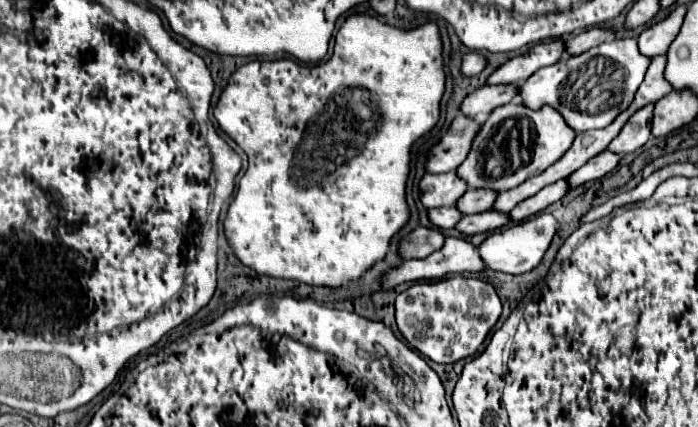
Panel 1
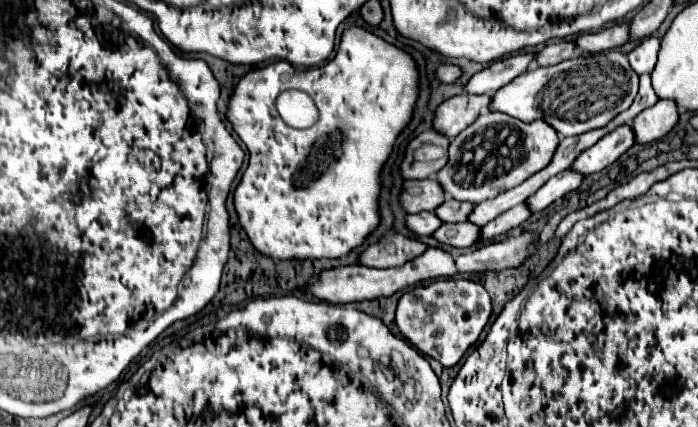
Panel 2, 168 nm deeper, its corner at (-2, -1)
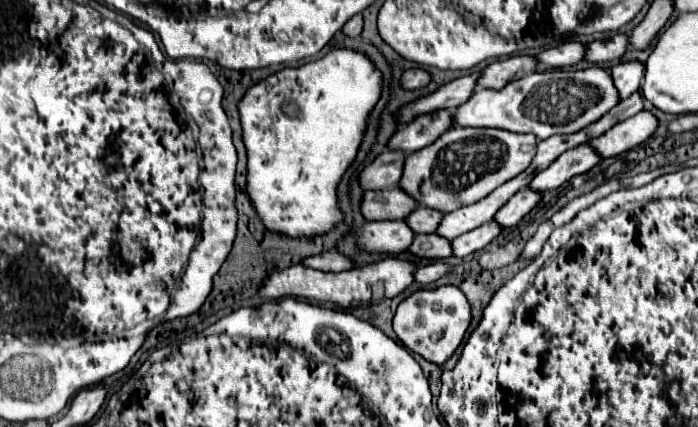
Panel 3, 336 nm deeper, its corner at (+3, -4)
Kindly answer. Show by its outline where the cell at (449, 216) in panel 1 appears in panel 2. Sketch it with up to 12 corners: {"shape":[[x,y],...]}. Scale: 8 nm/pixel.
{"shape":[[435,212],[407,216],[405,226],[415,236],[431,236],[441,226]]}

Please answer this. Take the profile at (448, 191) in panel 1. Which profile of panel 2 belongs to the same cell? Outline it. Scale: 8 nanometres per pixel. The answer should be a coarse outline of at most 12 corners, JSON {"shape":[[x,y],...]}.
{"shape":[[405,180],[399,204],[407,214],[435,210],[435,180]]}

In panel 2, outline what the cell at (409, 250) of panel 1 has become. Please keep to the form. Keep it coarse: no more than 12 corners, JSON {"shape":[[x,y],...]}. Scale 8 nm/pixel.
{"shape":[[385,234],[359,254],[369,268],[401,266],[427,246]]}

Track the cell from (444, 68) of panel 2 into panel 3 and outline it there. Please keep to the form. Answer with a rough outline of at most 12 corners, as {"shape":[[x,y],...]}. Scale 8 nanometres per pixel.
{"shape":[[408,69],[402,75],[406,89],[422,89],[432,77],[424,69]]}

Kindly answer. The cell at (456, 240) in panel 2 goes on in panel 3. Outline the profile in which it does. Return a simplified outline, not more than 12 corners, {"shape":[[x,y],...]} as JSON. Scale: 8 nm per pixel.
{"shape":[[416,235],[410,251],[416,257],[448,259],[452,241],[442,235]]}

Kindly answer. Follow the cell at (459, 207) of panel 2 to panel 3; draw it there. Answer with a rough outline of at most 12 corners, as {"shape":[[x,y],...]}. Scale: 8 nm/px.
{"shape":[[418,205],[406,217],[416,233],[436,233],[444,213]]}

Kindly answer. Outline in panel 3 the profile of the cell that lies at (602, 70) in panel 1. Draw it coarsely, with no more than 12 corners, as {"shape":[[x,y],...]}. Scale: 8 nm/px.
{"shape":[[548,69],[478,89],[454,125],[538,139],[620,103],[610,69]]}

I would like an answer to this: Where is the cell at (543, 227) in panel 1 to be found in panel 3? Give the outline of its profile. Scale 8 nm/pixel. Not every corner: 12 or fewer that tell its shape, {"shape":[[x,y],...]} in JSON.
{"shape":[[436,261],[416,271],[416,281],[434,283],[452,271],[450,263]]}

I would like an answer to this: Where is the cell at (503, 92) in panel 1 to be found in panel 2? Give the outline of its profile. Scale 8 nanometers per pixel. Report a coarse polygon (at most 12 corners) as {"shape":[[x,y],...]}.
{"shape":[[487,94],[441,102],[433,130],[453,138],[477,120]]}

